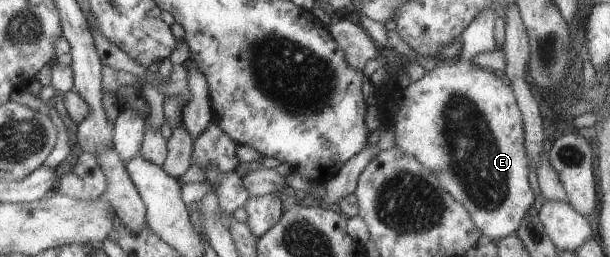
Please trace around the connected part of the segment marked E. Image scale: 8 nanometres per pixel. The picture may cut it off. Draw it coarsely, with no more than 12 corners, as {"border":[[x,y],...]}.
{"border":[[444,60],[382,121],[483,235],[533,207],[524,122],[491,69]]}

